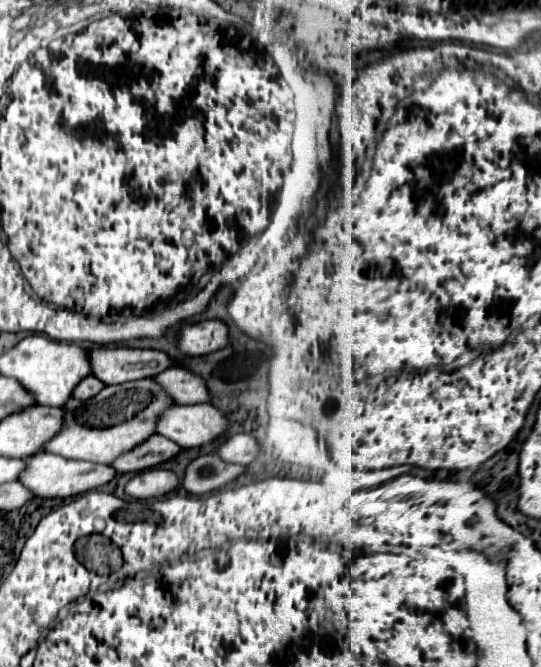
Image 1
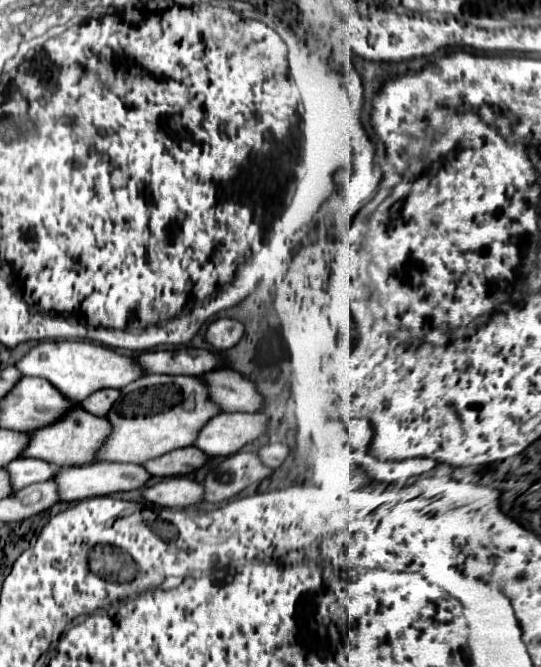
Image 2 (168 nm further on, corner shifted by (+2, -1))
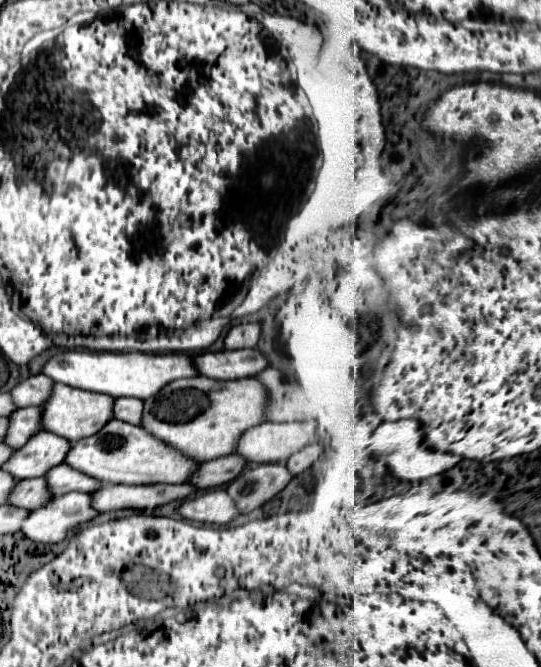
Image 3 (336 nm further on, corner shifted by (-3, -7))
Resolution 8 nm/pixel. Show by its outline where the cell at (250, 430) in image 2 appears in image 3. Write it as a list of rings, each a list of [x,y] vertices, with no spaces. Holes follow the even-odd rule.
[[[264,422],[248,428],[236,442],[234,454],[250,464],[284,462],[292,452],[310,444],[316,436],[312,422]]]

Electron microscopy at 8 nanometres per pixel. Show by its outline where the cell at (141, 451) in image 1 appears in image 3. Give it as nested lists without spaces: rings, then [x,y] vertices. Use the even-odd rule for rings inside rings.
[[[236,454],[220,456],[208,462],[200,462],[198,472],[188,478],[188,484],[196,488],[212,488],[212,486],[222,486],[228,480],[234,480],[236,474],[246,466],[244,460],[240,460]]]

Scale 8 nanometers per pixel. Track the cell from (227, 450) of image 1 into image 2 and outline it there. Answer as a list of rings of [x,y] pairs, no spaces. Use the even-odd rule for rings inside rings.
[[[269,442],[269,444],[265,444],[265,446],[259,448],[257,456],[263,460],[265,466],[269,466],[269,468],[275,470],[289,456],[289,446],[287,444],[281,444],[281,442]]]

